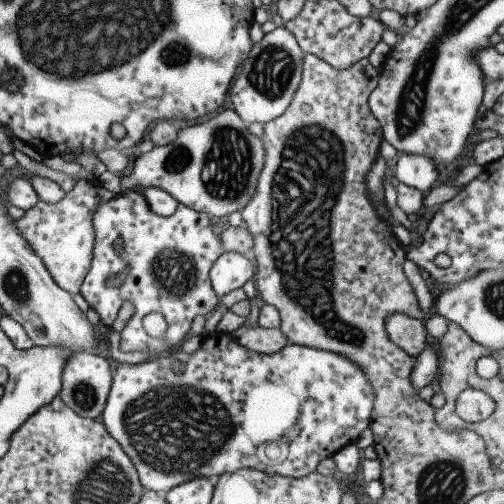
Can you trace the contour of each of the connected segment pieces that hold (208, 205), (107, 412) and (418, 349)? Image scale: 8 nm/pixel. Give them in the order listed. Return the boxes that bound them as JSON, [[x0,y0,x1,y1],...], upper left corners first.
[[121,108,266,219],[100,332,374,493],[384,312,430,359]]

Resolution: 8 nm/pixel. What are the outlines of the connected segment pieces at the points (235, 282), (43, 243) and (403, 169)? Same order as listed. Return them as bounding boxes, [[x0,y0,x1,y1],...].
[[209,252,256,298],[14,179,104,296],[394,154,440,195]]

